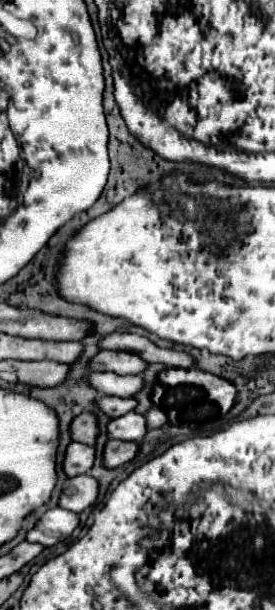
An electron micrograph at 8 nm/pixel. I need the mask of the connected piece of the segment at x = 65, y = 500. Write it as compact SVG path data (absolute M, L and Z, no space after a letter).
M80 475L80 477L66 479L64 491L60 495L60 507L74 511L74 513L82 513L84 509L96 503L98 487L100 483L92 475Z

